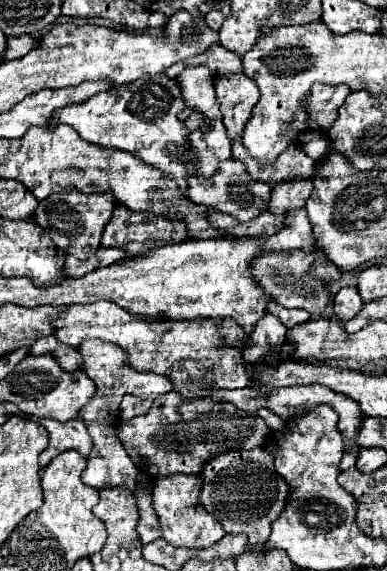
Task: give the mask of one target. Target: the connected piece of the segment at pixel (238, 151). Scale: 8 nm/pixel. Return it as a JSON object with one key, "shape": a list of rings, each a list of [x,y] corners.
{"shape":[[[235,139],[233,143],[233,159],[239,159],[247,165],[247,171],[251,173],[253,179],[265,179],[265,181],[281,181],[287,177],[309,177],[315,171],[315,161],[311,157],[307,157],[301,149],[293,151],[295,147],[291,147],[291,151],[285,151],[271,167],[255,167],[255,161],[247,155],[247,149],[243,147],[243,143],[239,143],[239,139]]]}

